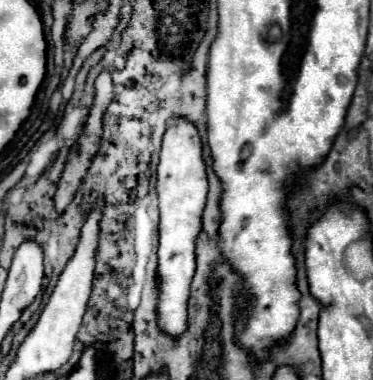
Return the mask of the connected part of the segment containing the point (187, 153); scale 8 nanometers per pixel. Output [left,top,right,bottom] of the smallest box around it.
[157,118,207,338]

